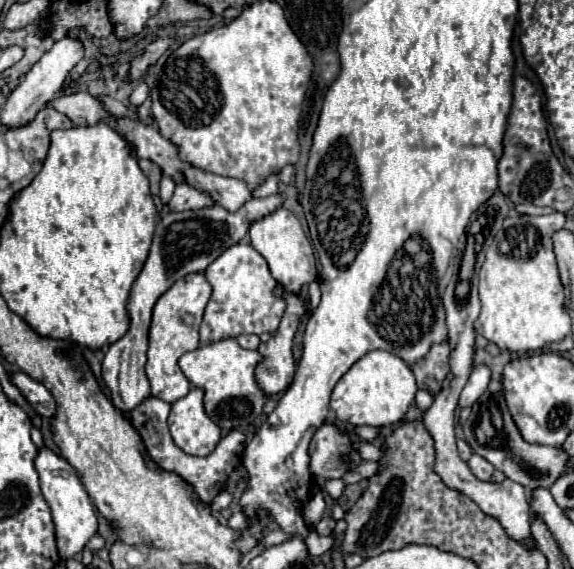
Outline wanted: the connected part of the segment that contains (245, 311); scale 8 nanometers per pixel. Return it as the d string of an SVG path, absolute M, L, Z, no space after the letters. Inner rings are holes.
M234 244L222 252L208 268L206 280L212 286L210 302L204 310L204 320L200 324L200 342L212 344L224 338L236 338L240 334L274 334L280 318L286 310L286 300L276 296L278 282L272 278L266 260L250 244Z

